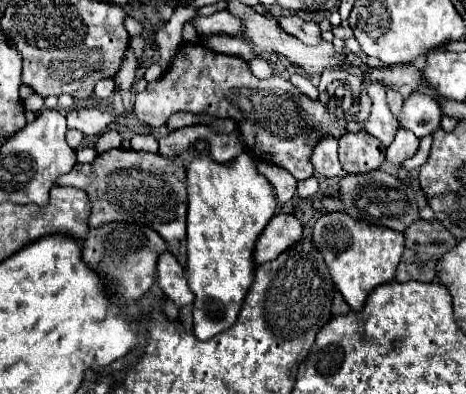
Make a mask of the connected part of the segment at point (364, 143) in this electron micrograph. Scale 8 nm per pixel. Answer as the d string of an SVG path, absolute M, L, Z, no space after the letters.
M348 131L346 135L342 135L342 139L338 139L338 153L342 169L346 173L366 173L382 165L386 147L364 131Z

